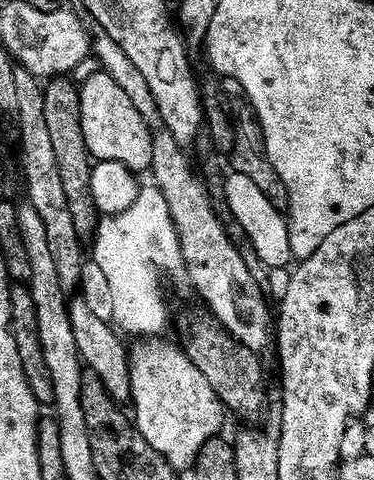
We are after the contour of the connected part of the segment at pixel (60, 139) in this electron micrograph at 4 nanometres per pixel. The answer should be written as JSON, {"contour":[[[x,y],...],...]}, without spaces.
{"contour":[[[67,76],[49,77],[42,85],[42,115],[46,119],[46,132],[54,143],[54,159],[58,159],[58,175],[62,178],[62,191],[66,191],[66,203],[70,207],[70,219],[74,219],[74,231],[81,239],[91,238],[97,232],[98,210],[88,189],[93,162],[82,139],[80,118],[80,91]]]}

